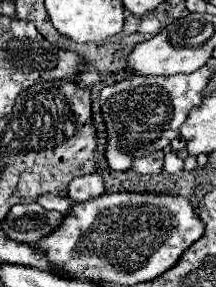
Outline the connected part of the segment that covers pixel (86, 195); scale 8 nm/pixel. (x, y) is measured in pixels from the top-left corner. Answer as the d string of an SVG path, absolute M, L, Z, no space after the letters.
M83 175L83 177L75 177L69 183L69 197L75 201L89 201L95 199L99 195L105 193L105 183L101 175Z

